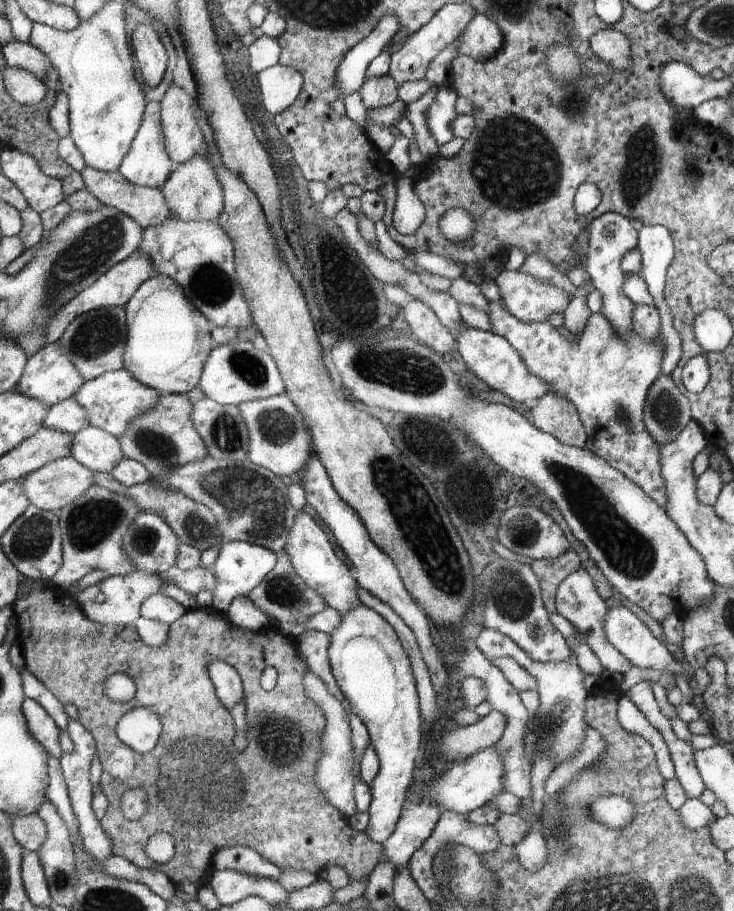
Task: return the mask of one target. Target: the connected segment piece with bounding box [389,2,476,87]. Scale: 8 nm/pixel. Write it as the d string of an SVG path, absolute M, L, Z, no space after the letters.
M464 2L464 4L448 3L432 17L432 20L423 26L418 32L409 36L404 42L402 48L391 53L391 61L389 64L389 75L394 79L397 86L402 86L404 82L420 82L426 78L426 70L430 66L430 62L444 50L450 46L452 42L458 39L458 36L464 32L464 28L470 24L470 20L476 15L476 10L472 8L472 4Z

